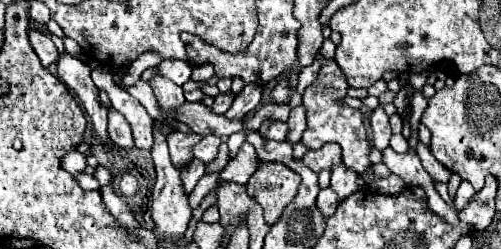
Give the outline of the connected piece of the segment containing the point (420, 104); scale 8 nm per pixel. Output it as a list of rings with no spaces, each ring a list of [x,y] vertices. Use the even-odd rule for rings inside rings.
[[[415,90],[411,98],[412,112],[410,114],[409,123],[411,126],[411,136],[408,140],[410,151],[415,152],[418,143],[418,128],[422,113],[428,105],[426,98],[421,91]]]

